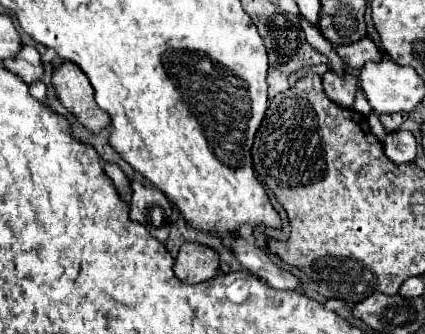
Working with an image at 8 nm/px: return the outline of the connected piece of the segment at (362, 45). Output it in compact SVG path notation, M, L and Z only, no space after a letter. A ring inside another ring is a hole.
M364 37L362 41L356 41L352 45L340 45L336 47L336 53L340 53L342 61L352 69L362 69L366 63L378 63L384 59L384 53L370 37Z

